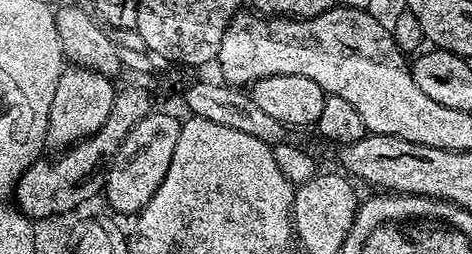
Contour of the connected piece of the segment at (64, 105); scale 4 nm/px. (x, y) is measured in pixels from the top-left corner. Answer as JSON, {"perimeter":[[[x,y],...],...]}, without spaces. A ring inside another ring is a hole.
{"perimeter":[[[71,64],[63,68],[60,83],[56,83],[56,95],[52,99],[52,111],[48,111],[48,131],[46,144],[54,151],[65,151],[78,141],[90,137],[108,119],[108,111],[112,111],[115,82],[91,69]]]}

